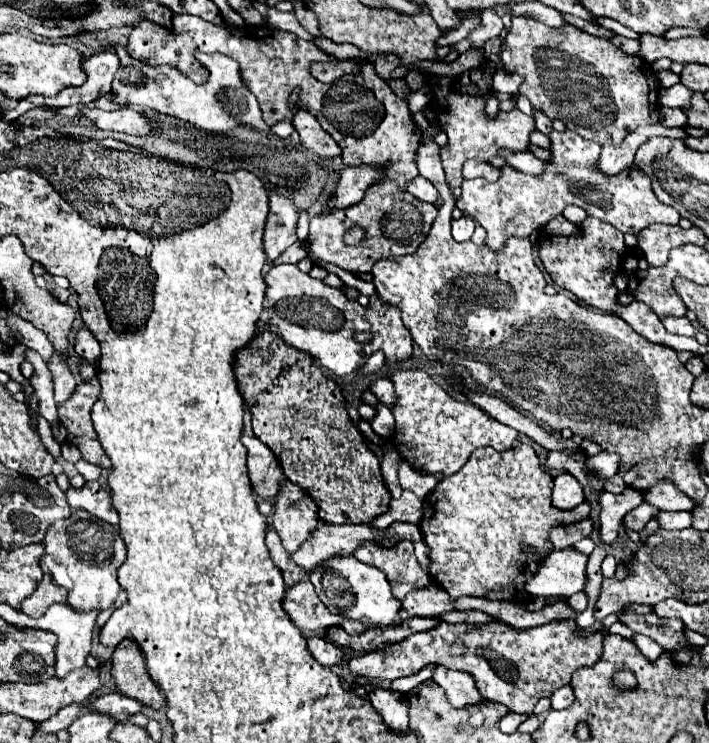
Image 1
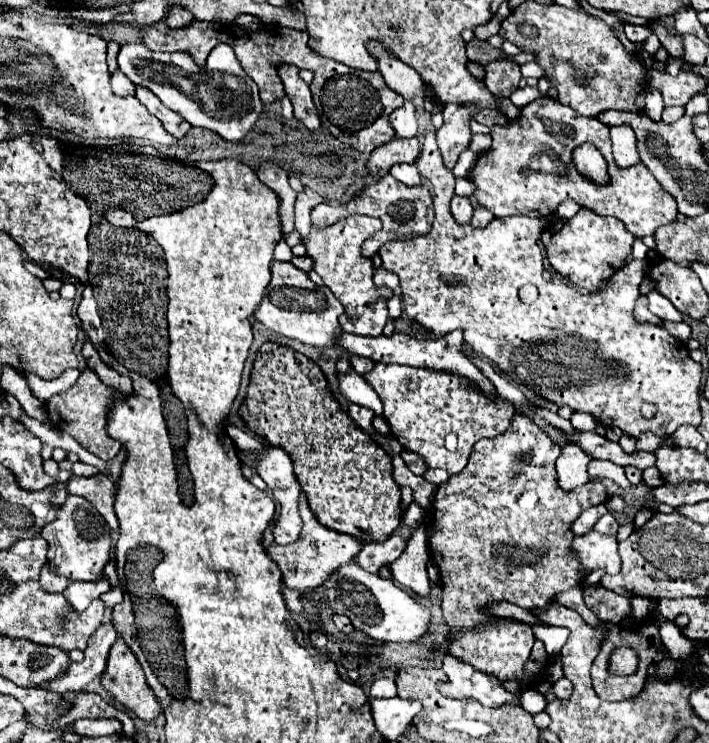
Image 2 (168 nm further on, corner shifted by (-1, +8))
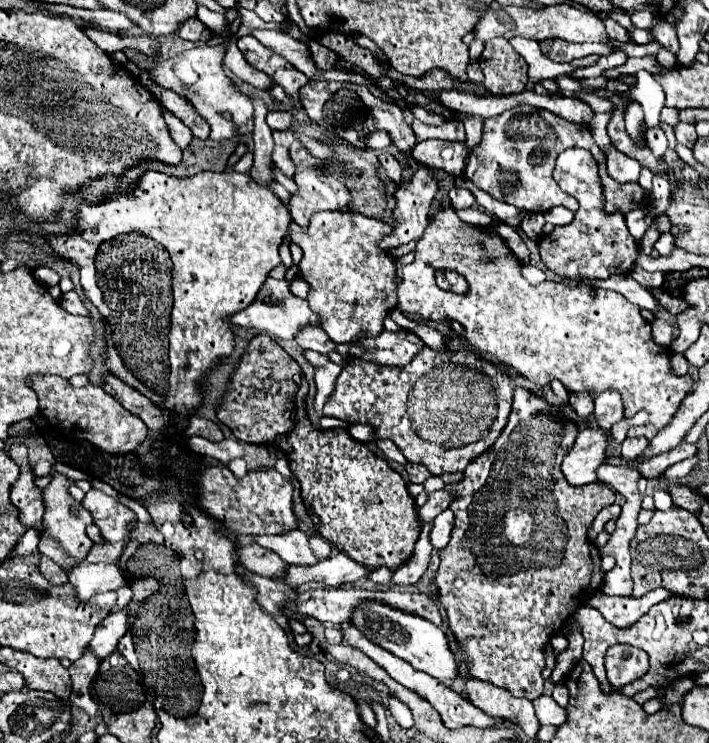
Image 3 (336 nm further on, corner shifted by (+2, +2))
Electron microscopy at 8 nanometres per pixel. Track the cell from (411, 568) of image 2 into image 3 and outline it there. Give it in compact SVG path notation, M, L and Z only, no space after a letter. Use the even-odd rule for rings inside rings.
M374 568L374 572L370 572L370 580L372 582L376 582L376 584L386 584L386 586L390 586L392 584L392 576L394 576L394 572L392 570L388 570L388 568Z

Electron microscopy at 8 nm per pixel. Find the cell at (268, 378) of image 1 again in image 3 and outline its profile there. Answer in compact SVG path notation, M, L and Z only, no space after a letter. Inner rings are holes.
M256 336L250 342L236 382L240 384L240 388L228 388L228 412L218 412L218 420L226 424L238 440L250 444L274 444L286 454L288 466L294 478L300 482L306 510L308 514L312 512L312 522L320 536L336 544L340 550L350 554L350 558L364 566L386 566L390 570L396 570L406 558L410 558L414 542L420 534L420 524L414 500L406 490L404 478L394 472L386 460L374 456L374 452L370 452L362 442L354 440L346 430L318 430L316 426L312 426L306 412L308 382L298 362L290 358L272 338Z

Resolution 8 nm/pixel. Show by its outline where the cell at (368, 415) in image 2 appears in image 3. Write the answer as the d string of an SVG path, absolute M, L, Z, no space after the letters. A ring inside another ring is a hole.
M322 417L319 422L319 428L323 430L343 428L346 430L348 426L352 426L350 422L344 422L344 420L332 418L332 417Z

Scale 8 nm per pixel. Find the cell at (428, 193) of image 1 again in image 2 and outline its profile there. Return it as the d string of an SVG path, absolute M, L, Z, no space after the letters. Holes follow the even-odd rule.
M395 164L395 166L391 166L389 174L391 174L391 176L395 176L397 180L401 180L401 182L403 182L403 184L407 184L407 186L421 184L421 176L419 176L417 168L415 168L415 166L411 166L411 164Z

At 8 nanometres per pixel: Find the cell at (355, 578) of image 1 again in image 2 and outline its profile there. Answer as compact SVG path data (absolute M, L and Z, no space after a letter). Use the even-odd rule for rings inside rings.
M355 562L339 568L339 572L335 572L335 576L327 580L327 584L323 584L323 594L327 596L335 614L347 616L355 626L355 630L365 632L373 640L395 644L419 642L429 630L431 622L429 608L421 606L405 590L397 588L393 580L365 572Z

